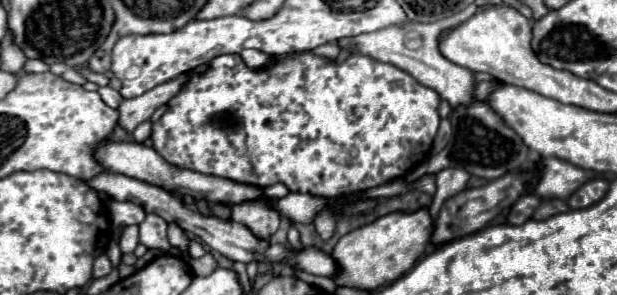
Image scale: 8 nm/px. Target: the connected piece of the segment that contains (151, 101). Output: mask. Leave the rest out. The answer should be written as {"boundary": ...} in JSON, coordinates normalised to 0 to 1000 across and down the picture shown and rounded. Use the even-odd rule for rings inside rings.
{"boundary":[[[293,251],[293,258],[287,258],[284,271],[274,271],[271,285],[251,292],[248,305],[229,319],[229,325],[222,325],[222,332],[199,339],[199,346],[193,353],[193,366],[190,366],[190,373],[193,373],[193,427],[196,427],[206,454],[212,454],[229,414],[241,407],[245,386],[248,386],[258,359],[271,353],[274,332],[280,332],[280,325],[290,312],[290,298],[293,298],[293,285],[297,285],[300,271],[303,271],[303,251]]]}

